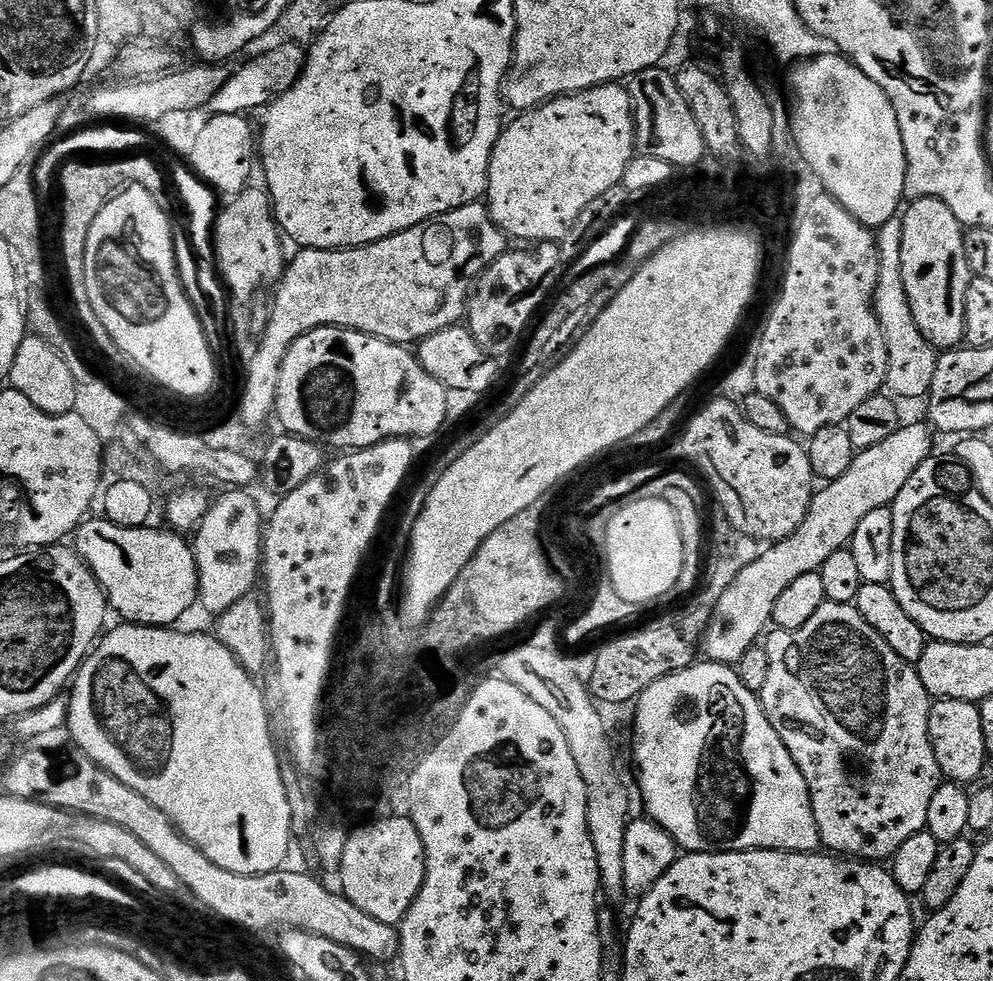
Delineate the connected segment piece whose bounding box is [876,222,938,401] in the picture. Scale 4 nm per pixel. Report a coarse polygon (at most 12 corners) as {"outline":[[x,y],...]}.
{"outline":[[903,226],[879,229],[876,317],[887,391],[923,401],[938,352],[903,286]]}

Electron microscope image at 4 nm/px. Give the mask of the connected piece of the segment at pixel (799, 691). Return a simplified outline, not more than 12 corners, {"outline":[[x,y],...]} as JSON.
{"outline":[[855,604],[769,631],[821,845],[887,861],[942,783],[919,671]]}

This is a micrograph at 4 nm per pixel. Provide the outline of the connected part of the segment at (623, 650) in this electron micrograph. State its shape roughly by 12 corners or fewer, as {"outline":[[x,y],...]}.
{"outline":[[709,613],[660,616],[612,640],[586,676],[628,704],[698,656]]}

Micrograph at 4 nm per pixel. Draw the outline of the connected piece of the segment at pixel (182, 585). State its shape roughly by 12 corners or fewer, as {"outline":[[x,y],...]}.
{"outline":[[85,519],[74,551],[129,624],[179,625],[198,604],[175,530]]}

